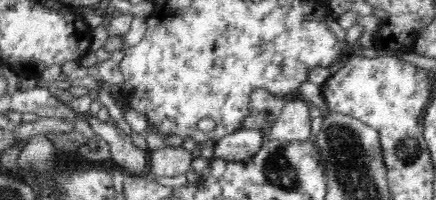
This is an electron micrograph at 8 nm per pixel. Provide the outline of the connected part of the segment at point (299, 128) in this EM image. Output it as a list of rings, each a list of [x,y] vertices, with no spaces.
[[[296,96],[286,97],[282,101],[281,113],[273,122],[267,138],[284,143],[313,140],[310,133],[310,104]]]

